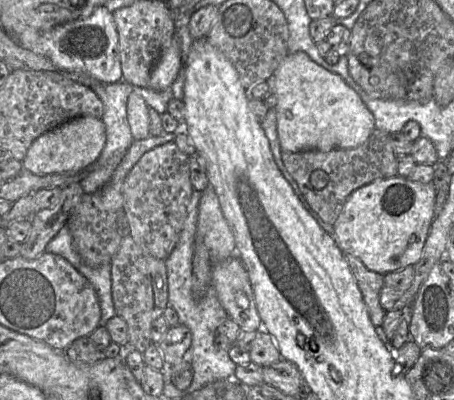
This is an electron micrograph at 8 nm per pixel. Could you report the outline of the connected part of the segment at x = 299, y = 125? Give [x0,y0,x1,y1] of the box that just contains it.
[266,52,375,151]

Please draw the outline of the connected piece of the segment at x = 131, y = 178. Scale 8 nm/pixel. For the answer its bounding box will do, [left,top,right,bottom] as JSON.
[122,141,194,260]

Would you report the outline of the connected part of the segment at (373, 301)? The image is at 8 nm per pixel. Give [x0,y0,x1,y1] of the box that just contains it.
[344,253,386,326]

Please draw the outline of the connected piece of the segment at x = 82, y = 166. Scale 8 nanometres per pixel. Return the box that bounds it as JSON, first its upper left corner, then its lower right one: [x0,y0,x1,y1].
[21,117,106,175]

